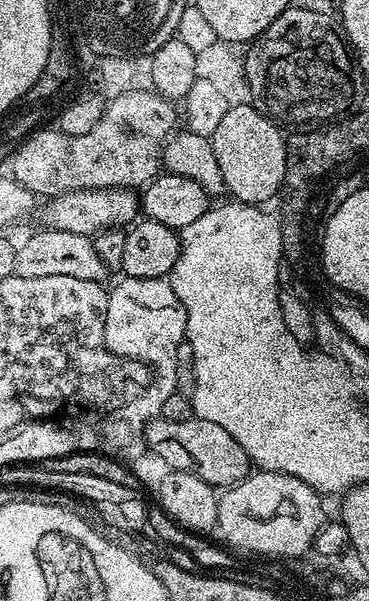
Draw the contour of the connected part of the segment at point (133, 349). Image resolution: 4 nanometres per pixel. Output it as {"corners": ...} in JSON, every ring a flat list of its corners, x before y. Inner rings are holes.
{"corners":[[122,277,120,281,105,299,107,348,121,358,144,362,157,378,171,380,175,376,175,350,187,338,187,316,179,296,175,296,168,281,159,278]]}

